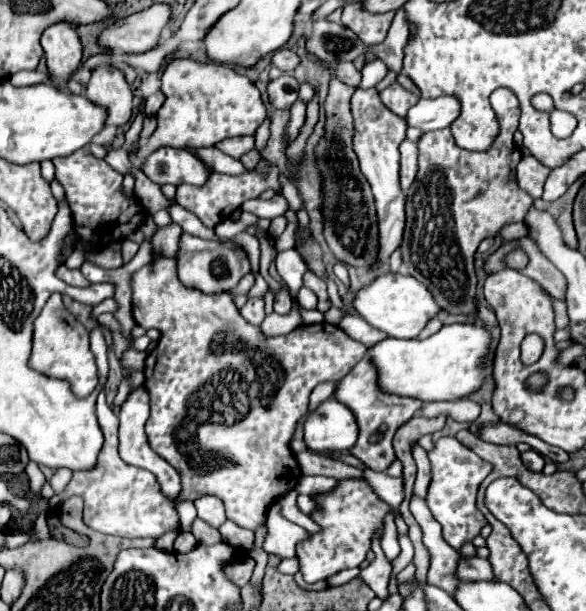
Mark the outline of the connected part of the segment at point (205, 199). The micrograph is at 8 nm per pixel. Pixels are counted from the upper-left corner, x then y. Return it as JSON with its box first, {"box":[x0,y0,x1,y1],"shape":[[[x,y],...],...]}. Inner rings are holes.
{"box":[176,166,280,228],"shape":[[[272,166],[270,174],[266,178],[262,178],[256,170],[246,172],[246,174],[240,174],[240,176],[226,176],[226,174],[218,174],[218,172],[210,170],[210,176],[208,176],[208,180],[206,180],[204,186],[190,186],[190,184],[178,186],[176,188],[176,202],[180,206],[184,206],[186,210],[194,212],[202,220],[202,224],[206,228],[214,228],[216,224],[220,224],[226,218],[230,218],[230,214],[234,210],[238,210],[246,200],[258,198],[264,190],[274,190],[274,192],[280,190],[278,168],[276,166]]]}

